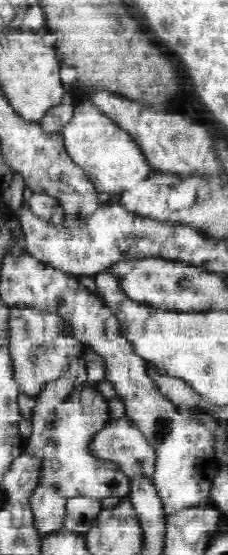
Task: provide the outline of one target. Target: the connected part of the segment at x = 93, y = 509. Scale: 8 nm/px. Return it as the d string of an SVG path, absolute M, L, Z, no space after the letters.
M84 495L66 498L64 529L83 534L89 528L89 525L92 525L92 520L95 519L96 514L101 509L101 499Z

